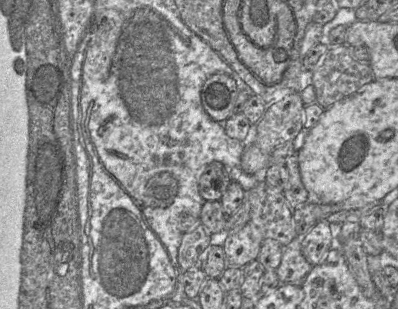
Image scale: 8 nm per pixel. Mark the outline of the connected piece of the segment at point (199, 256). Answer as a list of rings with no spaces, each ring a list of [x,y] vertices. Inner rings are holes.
[[[201,222],[193,230],[182,234],[178,263],[183,271],[203,268],[212,238]]]

